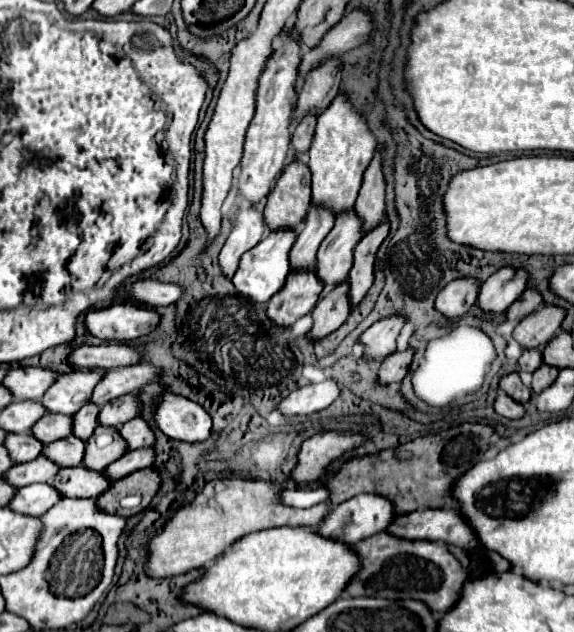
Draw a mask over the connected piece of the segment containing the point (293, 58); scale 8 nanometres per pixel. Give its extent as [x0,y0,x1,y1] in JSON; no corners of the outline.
[238,20,300,206]

